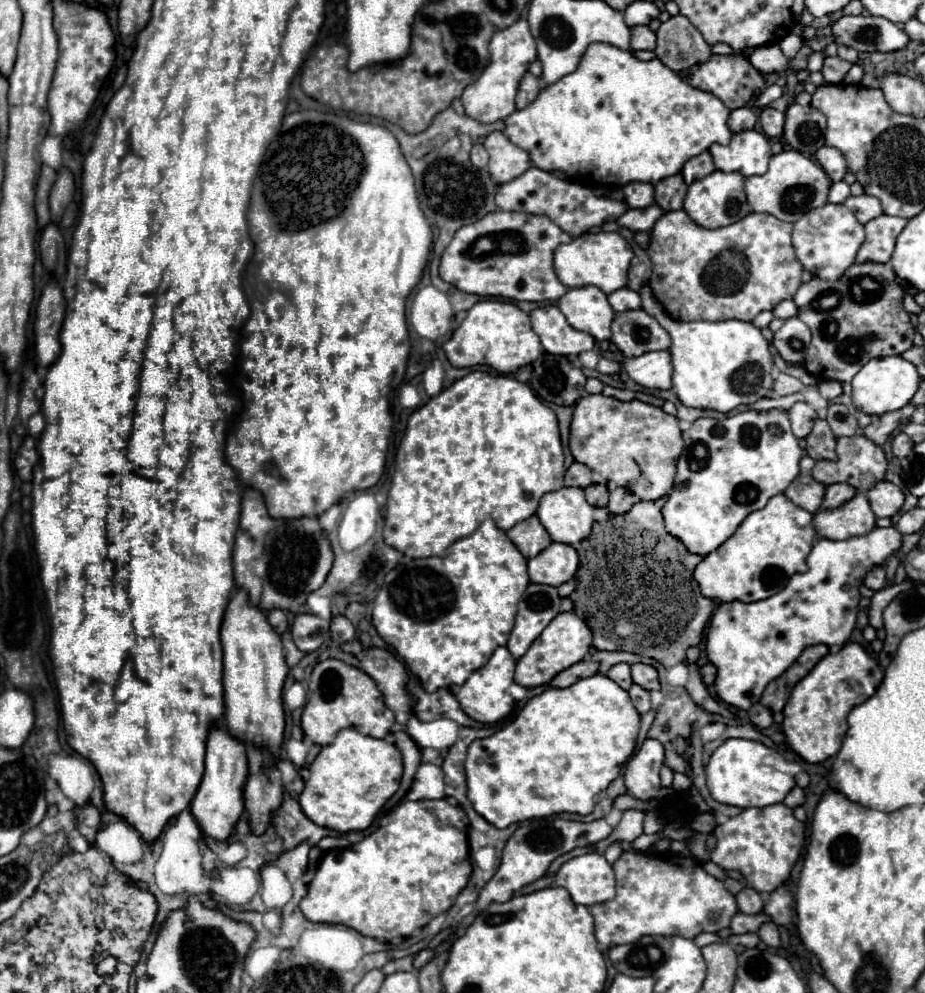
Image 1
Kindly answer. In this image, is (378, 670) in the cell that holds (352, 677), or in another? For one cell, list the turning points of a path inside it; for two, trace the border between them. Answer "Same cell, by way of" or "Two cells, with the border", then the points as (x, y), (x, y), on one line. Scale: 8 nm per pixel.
Two cells, with the border (360, 667), (360, 669), (363, 669), (375, 680), (379, 690), (382, 690), (386, 705), (395, 715), (396, 724)

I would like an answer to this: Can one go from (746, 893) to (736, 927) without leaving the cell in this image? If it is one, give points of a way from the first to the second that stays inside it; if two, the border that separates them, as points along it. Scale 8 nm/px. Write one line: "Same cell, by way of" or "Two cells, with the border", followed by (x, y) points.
Two cells, with the border (739, 912), (748, 915), (757, 915), (763, 912)

